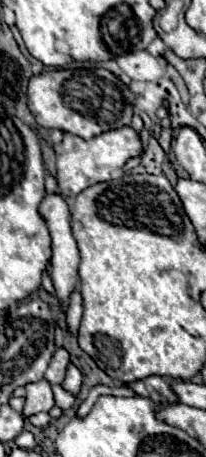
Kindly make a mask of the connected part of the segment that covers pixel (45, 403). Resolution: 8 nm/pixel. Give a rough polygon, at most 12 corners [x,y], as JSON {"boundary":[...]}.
{"boundary":[[45,378],[25,384],[25,418],[55,406],[51,384]]}

